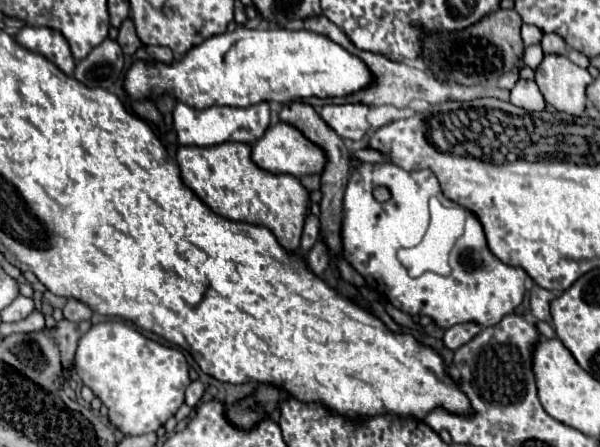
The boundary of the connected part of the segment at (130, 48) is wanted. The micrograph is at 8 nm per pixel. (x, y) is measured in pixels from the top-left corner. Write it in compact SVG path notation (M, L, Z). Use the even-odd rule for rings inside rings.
M126 19L126 21L120 25L120 29L118 29L118 39L116 39L116 41L120 43L120 47L122 47L122 51L124 51L126 55L134 55L136 49L142 47L142 43L140 43L140 39L138 39L138 35L136 35L134 23L132 23L130 19Z

